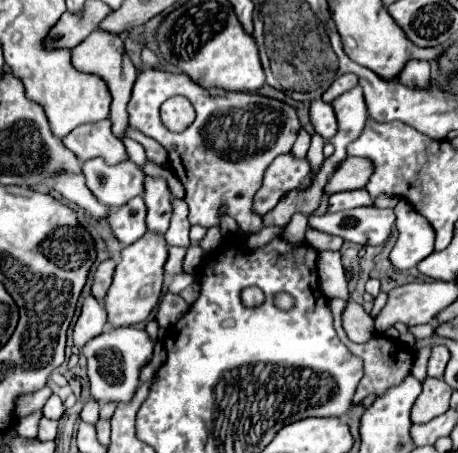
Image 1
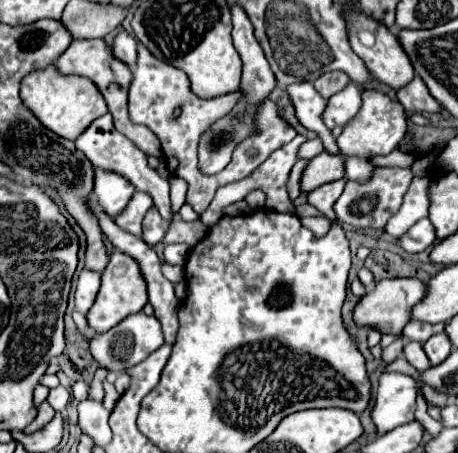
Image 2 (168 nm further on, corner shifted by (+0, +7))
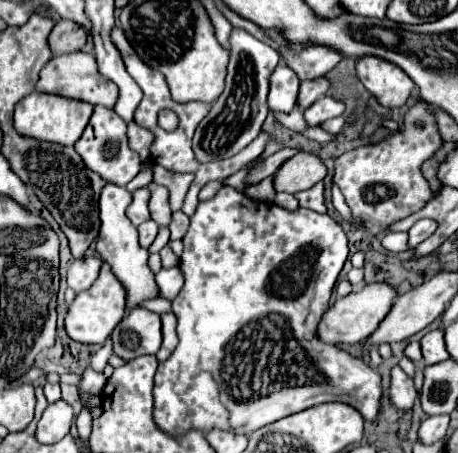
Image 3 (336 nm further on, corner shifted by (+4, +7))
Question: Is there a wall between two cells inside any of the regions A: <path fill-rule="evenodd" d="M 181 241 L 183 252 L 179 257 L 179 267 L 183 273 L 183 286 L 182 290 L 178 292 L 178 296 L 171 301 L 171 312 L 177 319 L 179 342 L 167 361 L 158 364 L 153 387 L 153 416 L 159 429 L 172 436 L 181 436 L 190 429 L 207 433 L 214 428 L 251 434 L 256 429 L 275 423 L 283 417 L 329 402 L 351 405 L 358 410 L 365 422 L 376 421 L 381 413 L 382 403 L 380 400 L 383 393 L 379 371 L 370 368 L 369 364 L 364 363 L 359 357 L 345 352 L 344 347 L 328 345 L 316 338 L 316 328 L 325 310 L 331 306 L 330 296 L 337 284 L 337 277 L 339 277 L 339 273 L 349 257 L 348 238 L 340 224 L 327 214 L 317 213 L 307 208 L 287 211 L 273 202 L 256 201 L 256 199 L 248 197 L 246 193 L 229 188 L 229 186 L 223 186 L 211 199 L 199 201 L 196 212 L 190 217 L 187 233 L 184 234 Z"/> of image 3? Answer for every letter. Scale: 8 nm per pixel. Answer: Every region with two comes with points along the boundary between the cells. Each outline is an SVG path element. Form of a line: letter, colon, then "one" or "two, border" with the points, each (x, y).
A: one

